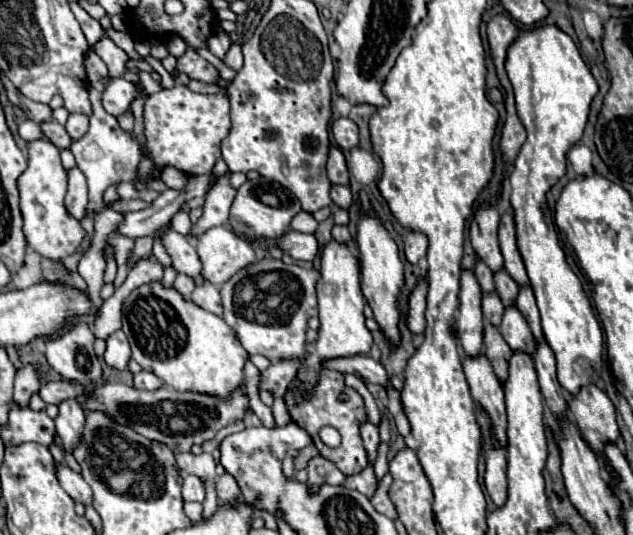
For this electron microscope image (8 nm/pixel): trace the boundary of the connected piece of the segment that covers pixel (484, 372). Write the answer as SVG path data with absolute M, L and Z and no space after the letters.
M484 353L468 355L462 361L464 375L470 385L472 399L490 413L494 421L496 439L506 445L506 409L504 409L504 389L500 379L496 377L492 363Z

